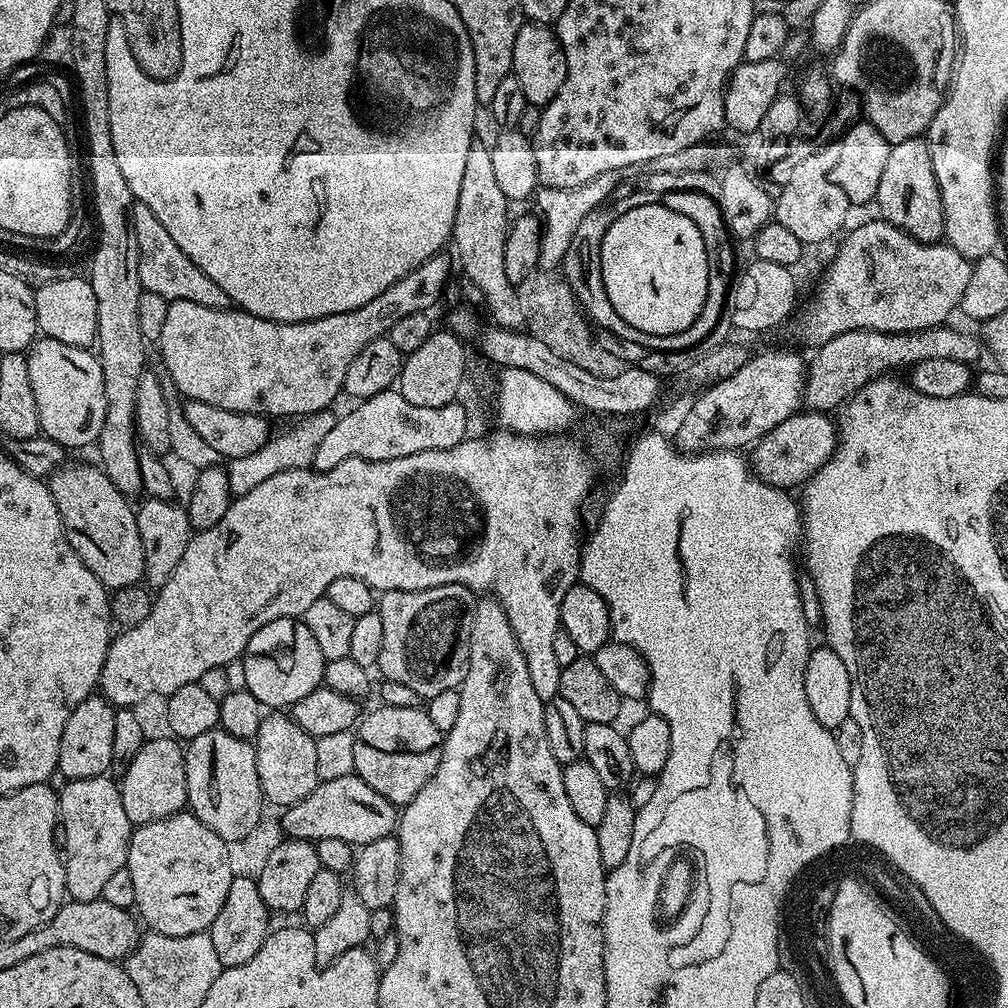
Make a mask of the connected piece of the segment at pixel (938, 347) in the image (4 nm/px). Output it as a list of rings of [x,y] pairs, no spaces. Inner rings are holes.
[[[953,326],[927,328],[917,332],[867,332],[850,330],[830,338],[830,342],[815,349],[816,357],[807,365],[804,384],[803,407],[813,412],[832,414],[852,396],[881,374],[892,374],[895,368],[911,369],[913,364],[930,358],[950,358],[969,366],[982,356],[982,340],[979,335],[959,332]]]

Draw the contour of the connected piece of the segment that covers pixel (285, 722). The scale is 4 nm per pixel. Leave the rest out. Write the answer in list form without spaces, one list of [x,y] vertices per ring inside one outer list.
[[[280,710],[265,715],[262,726],[258,726],[254,747],[258,762],[258,782],[262,786],[265,801],[269,805],[291,806],[297,804],[302,802],[302,798],[306,798],[306,794],[310,794],[310,790],[316,788],[320,775],[318,774],[318,761],[314,750],[315,745],[316,737],[306,734],[306,730],[302,730],[302,726],[298,726],[298,722],[294,722],[291,715]]]

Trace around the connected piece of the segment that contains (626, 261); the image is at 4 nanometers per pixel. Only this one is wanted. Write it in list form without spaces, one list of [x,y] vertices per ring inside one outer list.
[[[662,202],[626,209],[621,216],[619,214],[613,219],[602,240],[602,279],[610,305],[630,326],[650,335],[678,335],[698,318],[706,302],[707,261],[706,246],[702,246],[702,234],[698,234],[698,226],[694,226],[686,214],[678,214]]]

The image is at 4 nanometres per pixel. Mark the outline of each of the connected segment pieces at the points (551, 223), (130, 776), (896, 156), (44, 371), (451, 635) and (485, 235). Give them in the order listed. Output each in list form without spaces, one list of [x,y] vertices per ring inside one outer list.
[[[607,172],[606,174],[598,174],[598,178],[590,178],[590,182],[582,182],[582,186],[570,186],[569,188],[550,188],[544,186],[535,193],[534,201],[536,200],[537,208],[535,208],[535,211],[542,221],[542,227],[540,229],[539,271],[555,273],[557,269],[563,265],[564,255],[570,248],[575,230],[577,230],[582,220],[586,218],[591,211],[609,203],[607,200],[611,198],[612,191],[616,188],[616,179],[618,179],[617,173]]]
[[[163,734],[157,740],[145,739],[142,750],[138,750],[134,762],[119,777],[122,806],[126,806],[126,818],[134,826],[158,822],[162,818],[176,816],[185,811],[189,791],[186,786],[184,748],[181,741]]]
[[[915,136],[892,145],[890,158],[886,158],[886,167],[882,170],[882,182],[878,182],[874,204],[880,207],[879,215],[883,219],[910,234],[910,238],[923,244],[939,244],[944,240],[942,194],[938,190],[938,178],[934,178],[927,139]]]
[[[49,336],[37,339],[26,352],[30,366],[30,386],[34,390],[34,402],[38,402],[40,430],[66,450],[95,445],[100,439],[102,422],[106,422],[106,394],[99,359],[89,349],[78,346],[66,346]]]
[[[461,584],[383,593],[378,600],[382,618],[382,654],[378,665],[381,677],[410,686],[421,698],[459,689],[470,666],[470,626],[477,603],[477,593]]]
[[[474,142],[470,154],[466,154],[466,171],[462,173],[462,190],[458,190],[458,210],[454,214],[451,243],[456,244],[456,256],[460,259],[460,268],[464,276],[484,295],[488,303],[488,312],[492,315],[491,323],[497,328],[520,330],[525,327],[522,302],[517,301],[515,286],[506,278],[506,238],[510,227],[508,208],[510,201],[502,194],[494,175],[494,162],[490,158],[491,147],[487,143]]]

